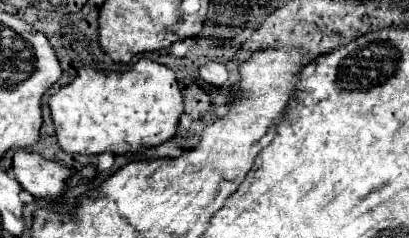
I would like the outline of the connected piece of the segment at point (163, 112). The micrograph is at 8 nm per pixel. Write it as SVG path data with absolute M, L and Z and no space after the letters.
M141 58L125 72L105 72L83 66L73 82L49 96L51 118L59 146L71 154L135 152L171 140L183 112L183 98L171 68Z

